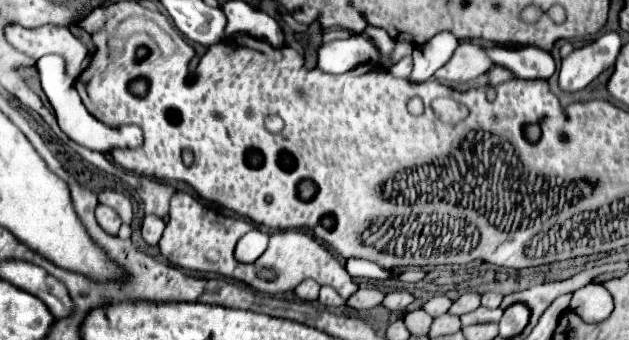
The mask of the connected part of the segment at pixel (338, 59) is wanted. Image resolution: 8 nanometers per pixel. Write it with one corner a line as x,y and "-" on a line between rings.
355,34
355,38
322,44
318,50
318,68
328,74
344,74
358,66
379,63
380,53
372,40

